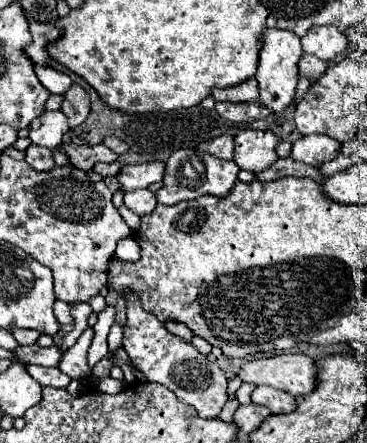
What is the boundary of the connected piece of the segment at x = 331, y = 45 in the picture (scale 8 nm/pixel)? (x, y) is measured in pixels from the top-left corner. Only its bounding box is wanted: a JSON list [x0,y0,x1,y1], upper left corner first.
[301,26,349,62]

